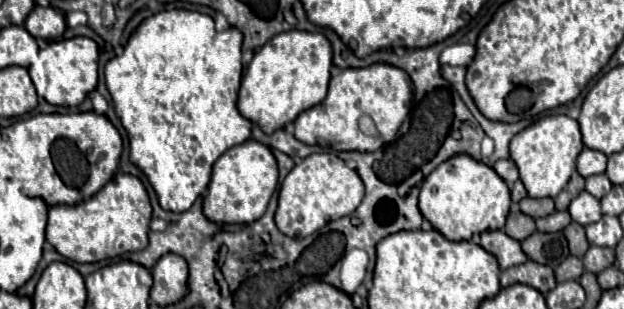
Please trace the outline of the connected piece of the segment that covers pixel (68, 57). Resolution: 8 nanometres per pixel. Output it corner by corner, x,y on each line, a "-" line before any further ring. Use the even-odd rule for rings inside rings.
89,37
59,39
39,49
39,57
29,67
29,75
37,93
47,103
61,107
77,107
97,87
97,61
99,61
99,45
93,39

